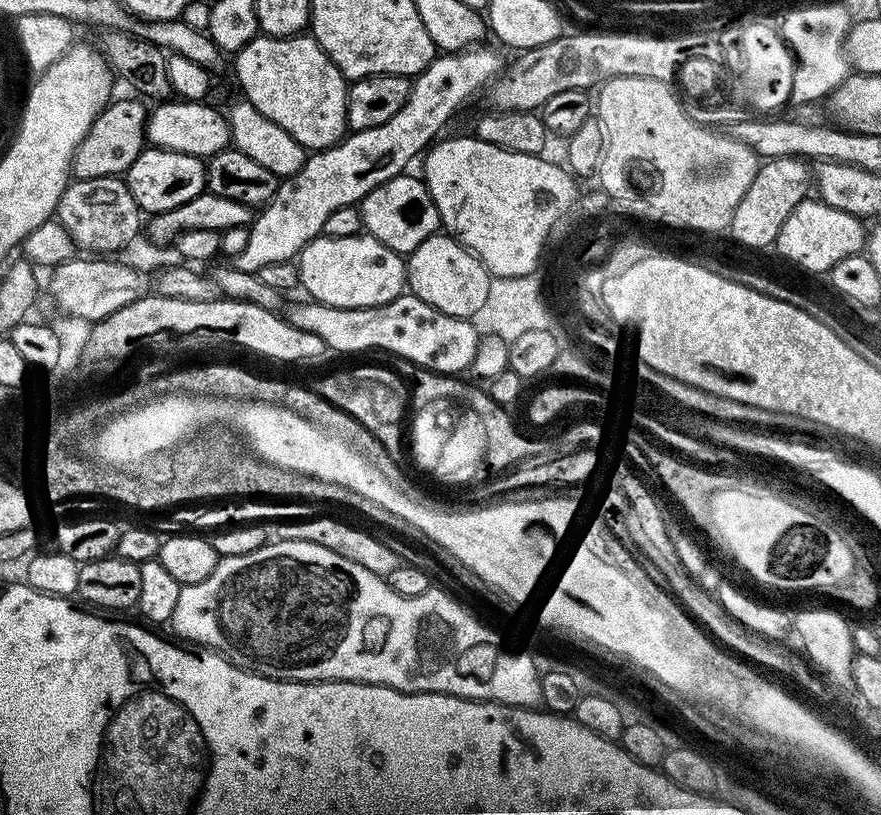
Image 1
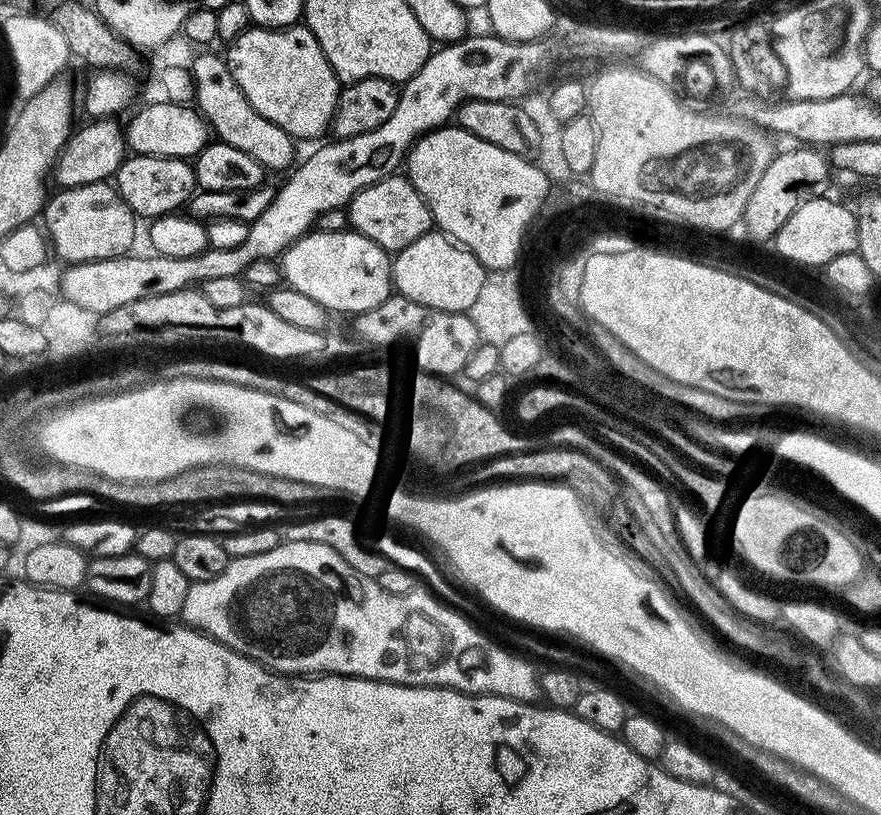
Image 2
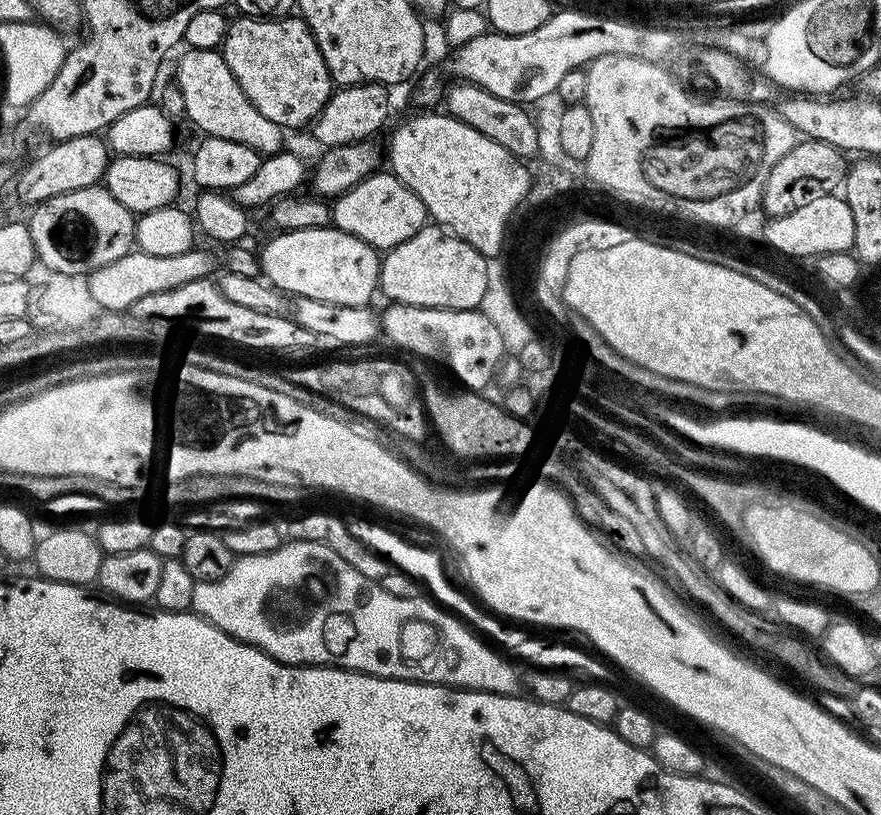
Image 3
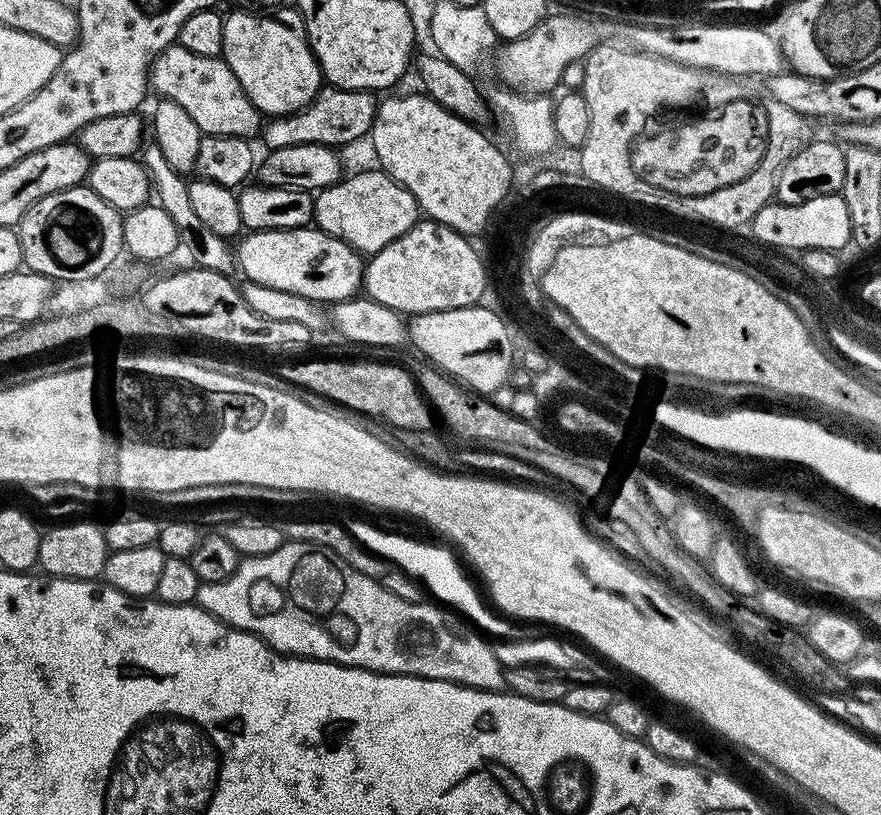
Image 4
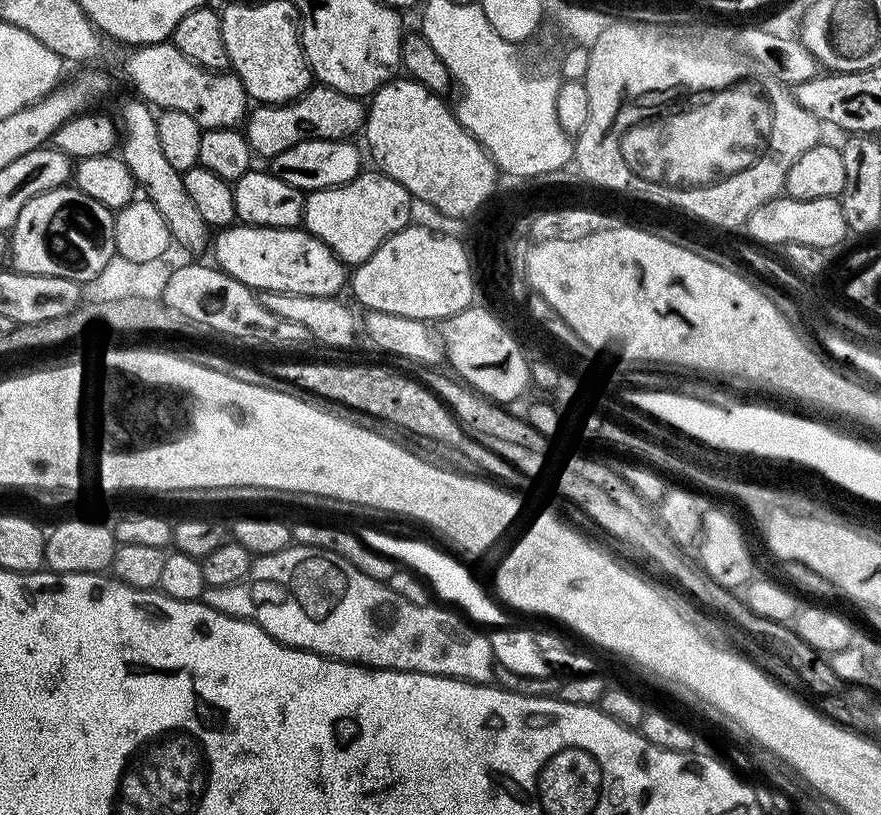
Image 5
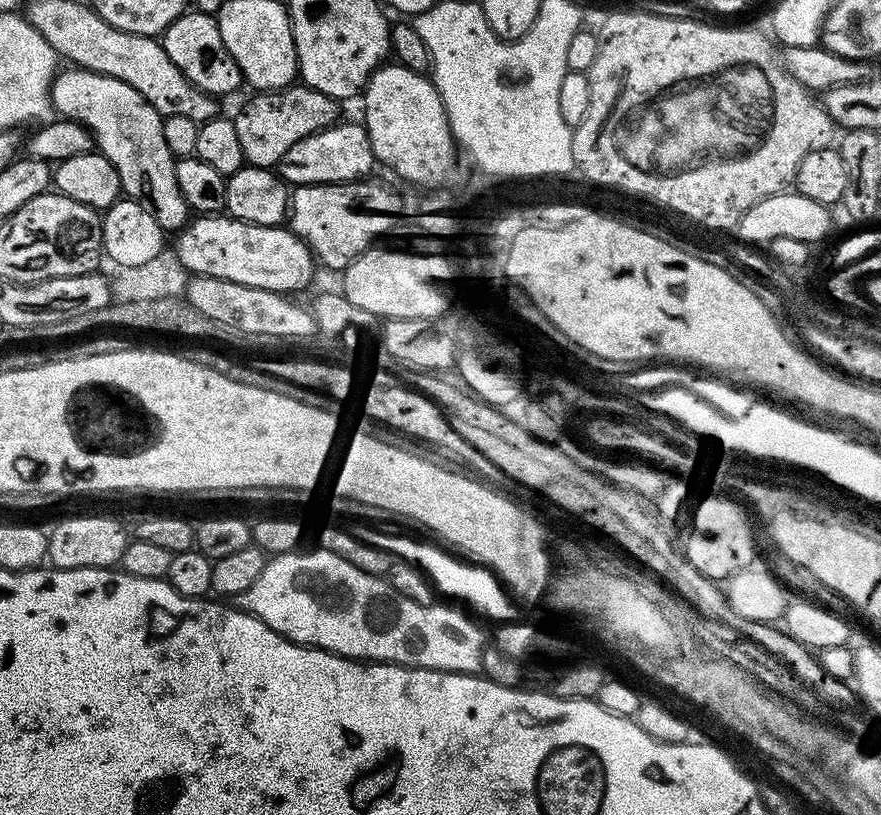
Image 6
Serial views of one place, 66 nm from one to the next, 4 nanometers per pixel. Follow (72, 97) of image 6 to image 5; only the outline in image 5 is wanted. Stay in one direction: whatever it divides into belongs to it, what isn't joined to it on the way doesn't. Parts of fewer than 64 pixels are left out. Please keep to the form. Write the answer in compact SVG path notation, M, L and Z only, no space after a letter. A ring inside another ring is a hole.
M132 98L132 101L121 110L120 116L118 115L118 124L122 129L122 139L118 144L119 155L126 162L132 179L136 181L142 192L144 188L143 195L158 210L158 214L166 218L166 226L170 230L173 241L193 254L204 252L207 248L209 251L210 225L203 220L202 214L194 206L193 199L187 194L181 173L170 166L169 159L162 152L156 122L157 117L153 109L145 101Z

